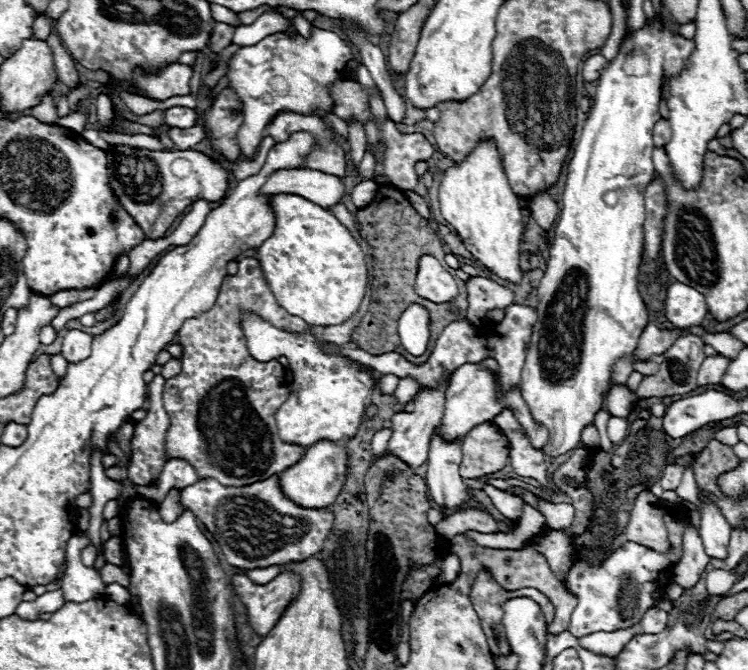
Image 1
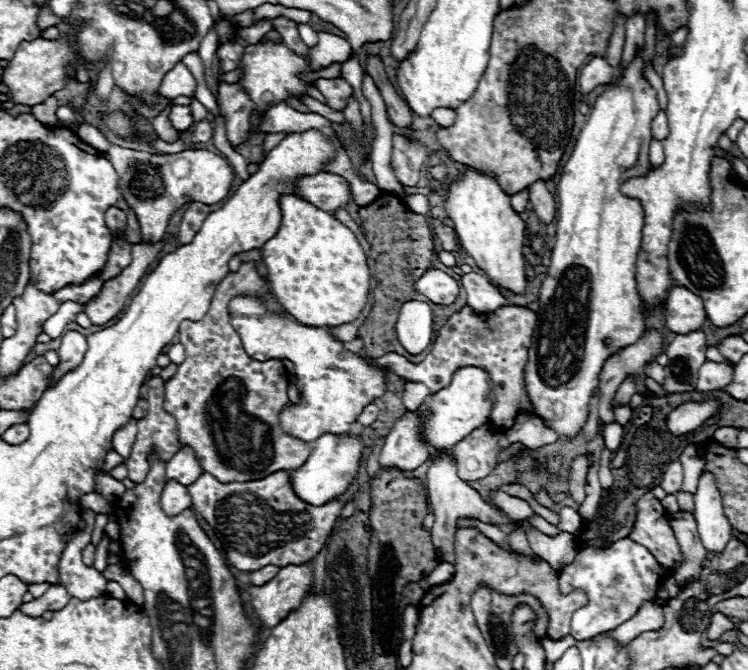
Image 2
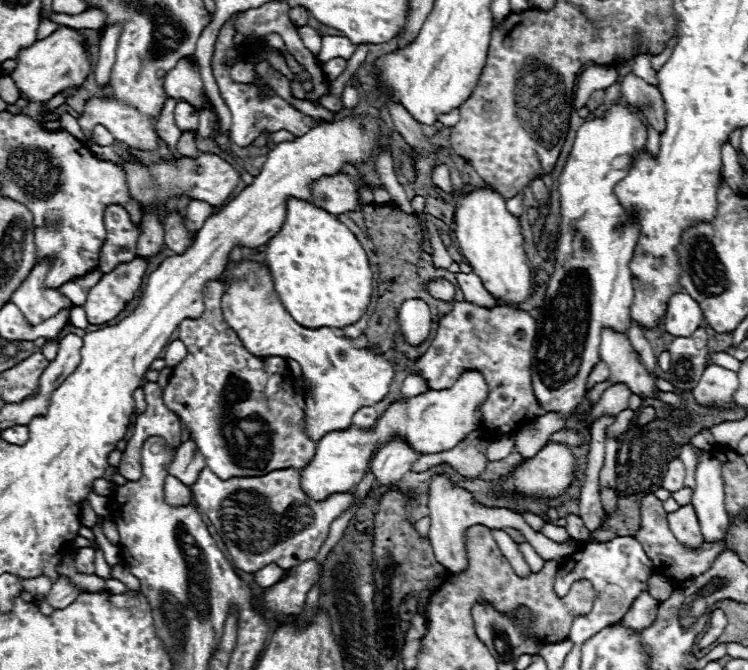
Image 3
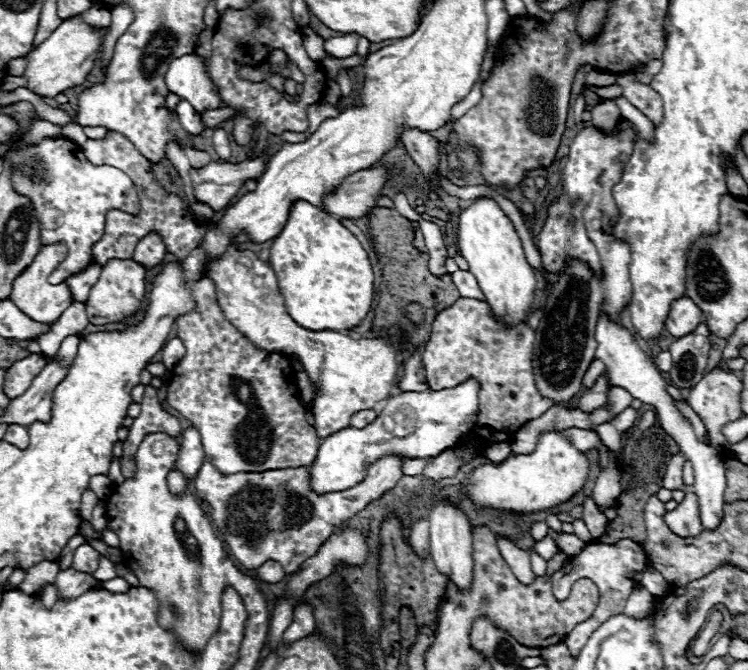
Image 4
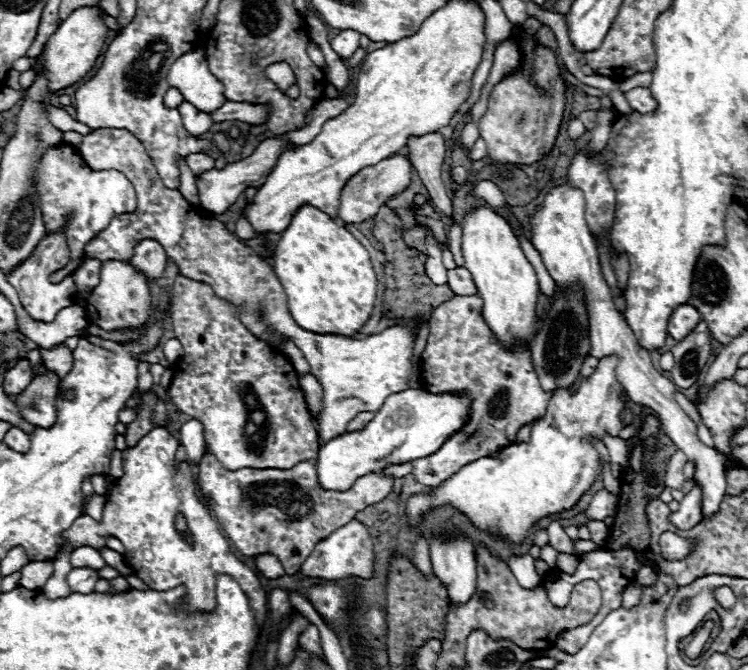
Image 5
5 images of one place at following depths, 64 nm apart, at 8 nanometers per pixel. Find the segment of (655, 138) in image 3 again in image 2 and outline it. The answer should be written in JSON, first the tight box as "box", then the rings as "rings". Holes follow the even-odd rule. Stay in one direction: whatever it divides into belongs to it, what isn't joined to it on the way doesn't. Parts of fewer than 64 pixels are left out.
{"box":[650,140,664,166],"rings":[[[658,140],[650,142],[650,162],[652,162],[652,166],[664,164],[664,148],[662,148],[662,142],[658,142]]]}

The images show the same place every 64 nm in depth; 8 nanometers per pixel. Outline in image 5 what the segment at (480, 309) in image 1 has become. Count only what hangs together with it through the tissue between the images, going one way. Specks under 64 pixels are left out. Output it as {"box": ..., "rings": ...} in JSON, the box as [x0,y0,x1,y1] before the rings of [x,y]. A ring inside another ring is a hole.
{"box":[448,268,478,296],"rings":[[[456,268],[456,270],[448,270],[448,284],[456,295],[472,296],[478,294],[476,284],[472,280],[472,274],[466,268]]]}

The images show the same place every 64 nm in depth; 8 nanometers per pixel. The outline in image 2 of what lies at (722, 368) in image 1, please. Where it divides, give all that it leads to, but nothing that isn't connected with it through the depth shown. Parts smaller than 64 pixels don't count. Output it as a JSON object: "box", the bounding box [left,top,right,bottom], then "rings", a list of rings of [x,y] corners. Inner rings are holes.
{"box":[696,360,732,392],"rings":[[[706,360],[700,366],[700,376],[696,382],[698,392],[714,392],[714,390],[724,390],[724,386],[732,380],[732,366],[724,362],[710,362]]]}

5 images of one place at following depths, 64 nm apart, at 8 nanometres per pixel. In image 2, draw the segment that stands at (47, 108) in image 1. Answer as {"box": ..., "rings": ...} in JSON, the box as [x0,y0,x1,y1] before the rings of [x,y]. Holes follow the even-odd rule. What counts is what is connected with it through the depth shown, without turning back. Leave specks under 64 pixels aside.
{"box":[32,96,58,126],"rings":[[[50,96],[46,102],[36,104],[36,106],[32,108],[32,116],[34,116],[36,120],[40,120],[42,124],[46,124],[46,126],[54,126],[54,124],[58,122],[56,110],[58,110],[58,100],[56,100],[54,96]]]}

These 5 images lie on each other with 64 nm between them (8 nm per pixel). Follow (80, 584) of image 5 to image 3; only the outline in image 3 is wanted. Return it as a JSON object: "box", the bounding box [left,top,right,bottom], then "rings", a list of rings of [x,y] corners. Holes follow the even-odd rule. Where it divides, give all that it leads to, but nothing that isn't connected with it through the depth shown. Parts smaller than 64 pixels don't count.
{"box":[44,578,78,608],"rings":[[[58,578],[54,584],[52,584],[52,588],[50,588],[50,592],[44,596],[44,600],[52,606],[52,608],[66,608],[68,604],[72,604],[76,598],[78,598],[78,590],[66,580],[66,578]]]}

